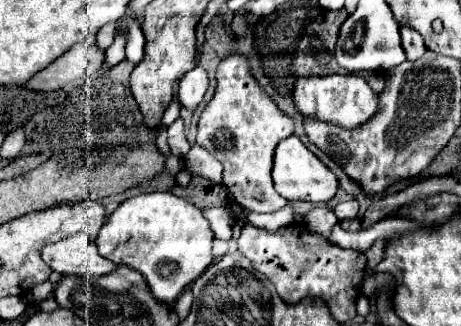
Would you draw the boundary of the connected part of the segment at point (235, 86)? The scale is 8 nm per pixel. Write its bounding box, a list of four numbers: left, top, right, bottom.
[196,53,294,213]

